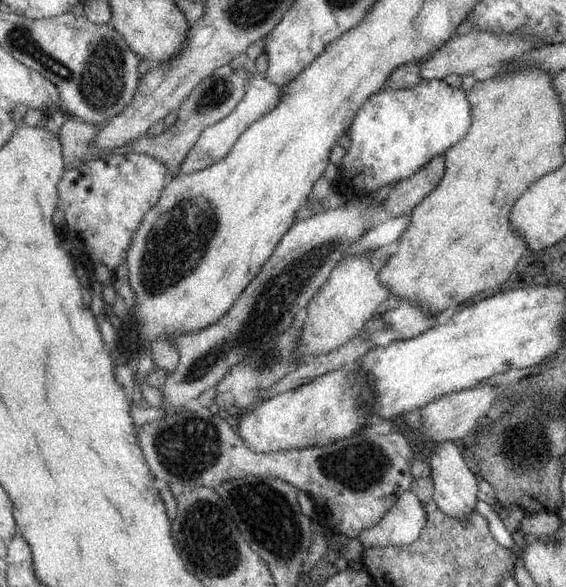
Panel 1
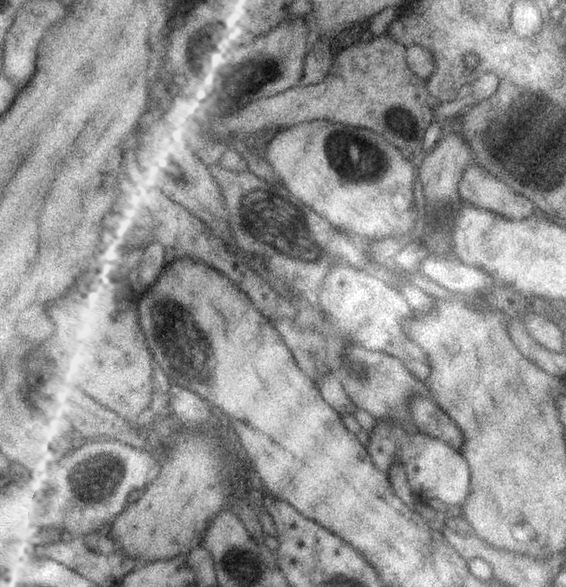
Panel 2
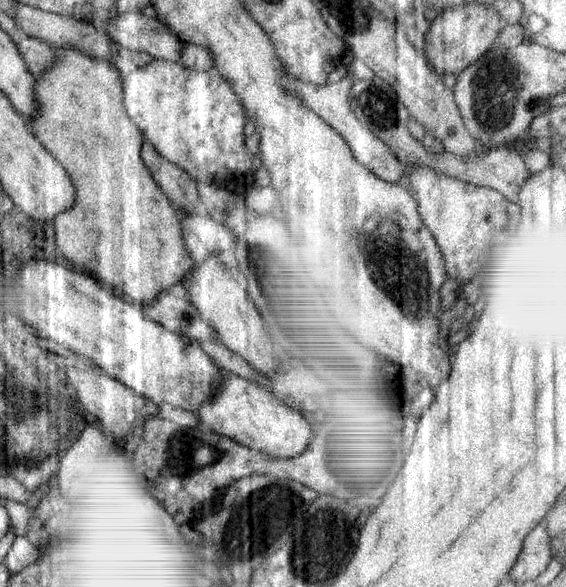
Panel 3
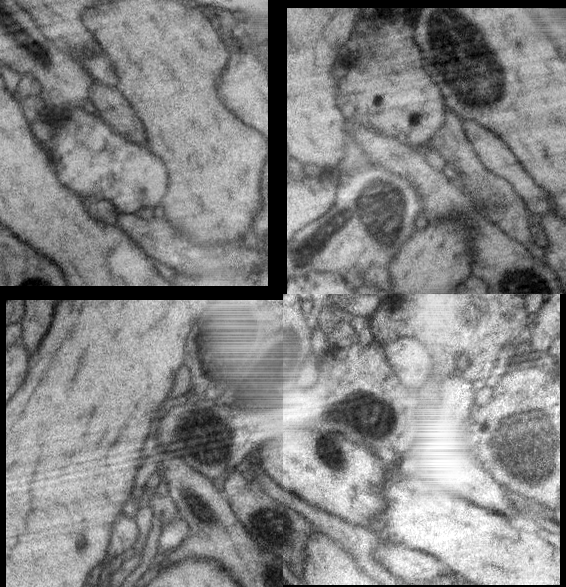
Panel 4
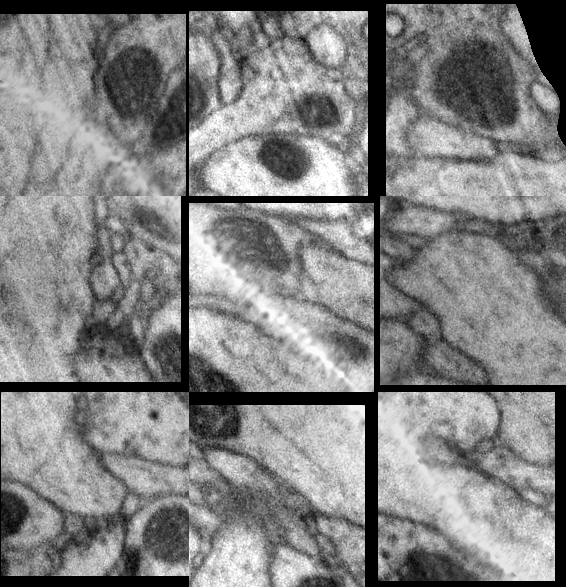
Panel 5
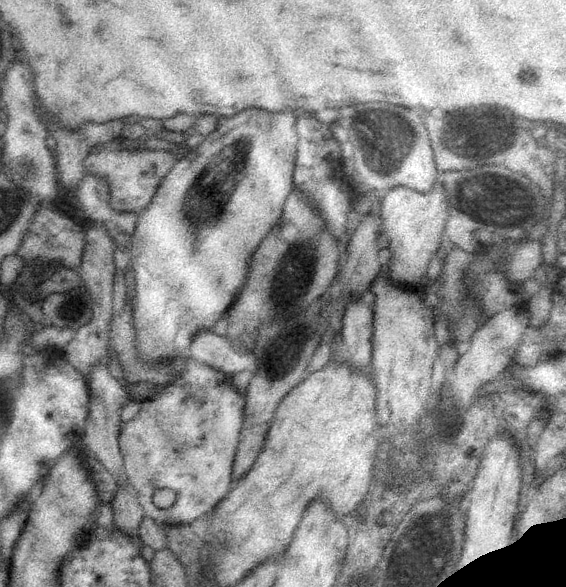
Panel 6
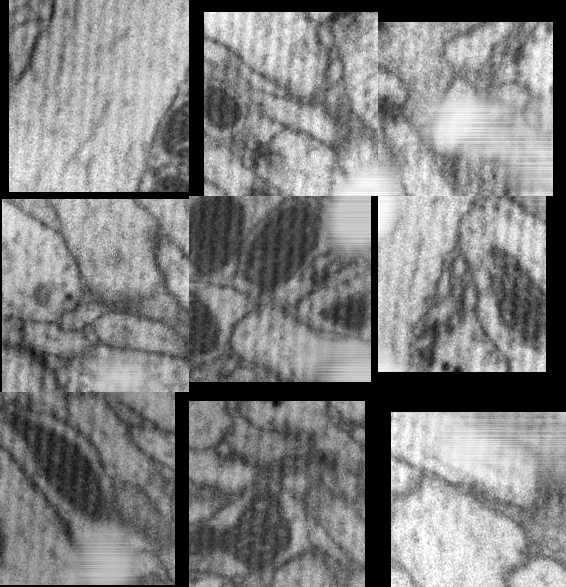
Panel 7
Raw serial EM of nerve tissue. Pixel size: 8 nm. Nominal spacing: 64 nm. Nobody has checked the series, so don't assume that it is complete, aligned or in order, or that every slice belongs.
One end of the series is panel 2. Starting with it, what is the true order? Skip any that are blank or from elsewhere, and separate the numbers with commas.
2, 5, 4, 1, 3, 7, 6

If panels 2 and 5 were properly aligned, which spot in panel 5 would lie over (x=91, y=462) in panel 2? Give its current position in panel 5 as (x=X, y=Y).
(x=158, y=519)

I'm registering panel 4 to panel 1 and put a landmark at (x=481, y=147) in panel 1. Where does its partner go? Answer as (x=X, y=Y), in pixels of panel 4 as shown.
(x=177, y=146)

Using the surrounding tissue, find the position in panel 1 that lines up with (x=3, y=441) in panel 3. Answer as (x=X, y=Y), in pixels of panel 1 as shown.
(x=539, y=478)

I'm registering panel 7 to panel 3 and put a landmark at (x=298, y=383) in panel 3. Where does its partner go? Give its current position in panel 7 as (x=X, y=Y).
(x=56, y=399)

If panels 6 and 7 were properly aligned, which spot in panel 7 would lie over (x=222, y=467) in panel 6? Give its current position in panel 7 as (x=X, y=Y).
(x=38, y=230)

